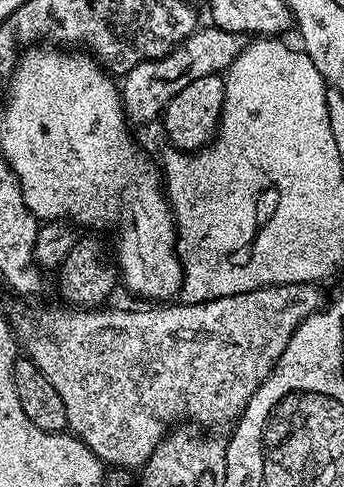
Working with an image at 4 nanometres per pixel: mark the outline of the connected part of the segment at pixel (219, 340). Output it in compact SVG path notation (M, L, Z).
M285 283L275 287L252 289L248 293L236 293L228 297L210 299L207 303L178 301L173 305L150 305L147 306L150 307L147 311L125 311L122 307L116 308L115 311L106 311L107 309L22 311L18 315L16 331L21 338L22 335L26 338L25 354L37 365L40 373L44 373L44 377L48 377L48 381L52 381L56 393L60 393L60 397L64 401L64 409L68 412L67 428L81 439L84 446L98 456L103 464L114 469L141 469L146 466L162 439L179 421L189 421L191 424L201 425L206 429L222 429L218 427L224 426L225 423L233 424L242 416L243 409L248 405L248 401L252 401L256 389L260 389L262 382L274 374L274 367L284 353L292 333L296 333L300 324L323 306L324 295L322 299L318 289L312 283Z

